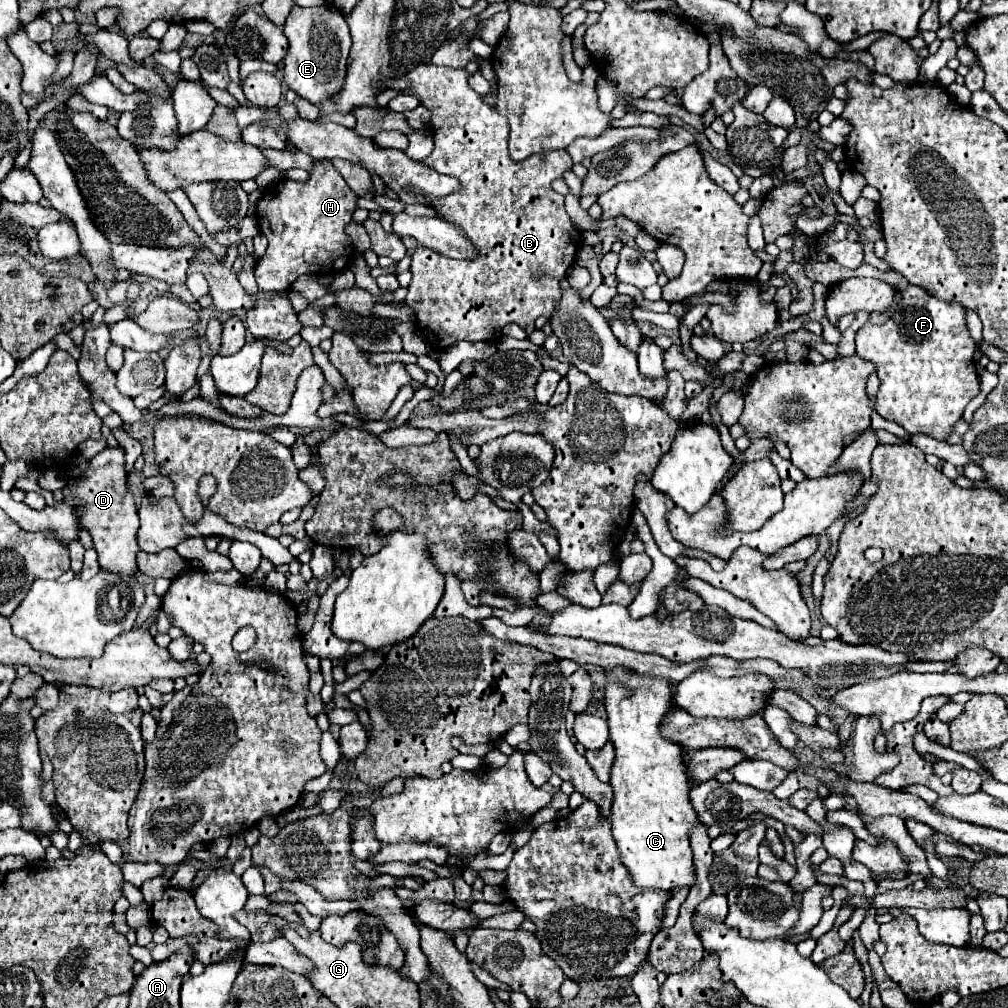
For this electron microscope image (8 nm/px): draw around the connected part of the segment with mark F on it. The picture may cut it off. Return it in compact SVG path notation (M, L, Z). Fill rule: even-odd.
M910 285L898 303L896 313L882 325L866 323L856 335L856 355L872 361L878 367L880 389L876 393L876 411L888 421L906 429L906 433L924 433L944 441L954 423L962 419L964 407L980 393L980 381L974 367L976 343L970 339L966 327L966 307L956 301L942 301L932 297L926 289Z

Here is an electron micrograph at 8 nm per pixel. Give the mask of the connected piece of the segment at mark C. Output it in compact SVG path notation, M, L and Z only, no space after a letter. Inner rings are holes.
M624 667L608 669L606 677L608 677L606 713L608 713L610 739L616 749L616 761L614 761L612 775L610 775L610 785L614 789L610 823L612 823L612 837L620 851L620 861L628 869L636 887L658 887L664 891L674 891L678 887L690 889L696 885L696 869L692 863L690 835L692 835L694 825L698 825L698 819L688 799L690 781L684 771L682 747L672 741L666 741L660 735L660 721L670 709L672 683L666 677L638 675ZM628 689L634 691L632 697L626 697Z

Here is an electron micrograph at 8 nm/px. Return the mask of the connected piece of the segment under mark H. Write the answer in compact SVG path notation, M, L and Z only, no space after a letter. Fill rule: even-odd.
M314 159L312 165L316 165L316 167L310 171L310 179L306 183L288 181L288 179L274 183L272 187L268 187L264 191L262 199L256 205L260 231L268 237L268 249L266 249L264 257L258 261L256 271L254 271L258 287L262 291L280 293L280 291L290 289L294 279L304 275L304 273L308 273L308 275L334 275L352 263L354 249L352 249L352 241L346 235L344 227L346 227L346 223L352 221L352 213L356 209L358 197L346 185L344 177L334 169L330 159L326 159L326 161Z

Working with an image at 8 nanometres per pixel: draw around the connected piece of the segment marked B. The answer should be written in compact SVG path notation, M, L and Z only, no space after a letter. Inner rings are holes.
M424 63L410 73L392 79L388 87L420 97L422 105L430 109L434 151L428 159L424 159L424 163L434 167L438 173L458 177L462 183L460 191L440 199L434 209L448 223L462 227L480 251L480 257L474 261L456 261L418 245L410 267L412 283L404 303L414 309L416 325L428 339L430 347L444 351L446 347L452 347L460 341L498 341L502 329L510 323L526 327L540 315L550 317L556 309L556 301L560 299L560 279L566 277L566 271L574 263L580 243L580 231L572 225L568 213L564 211L564 197L550 187L554 179L572 169L570 155L566 151L546 151L534 154L520 163L512 161L508 155L508 121L496 111L496 107L486 105L480 95L468 87L466 69L436 67L432 63ZM538 271L544 275L534 279Z

